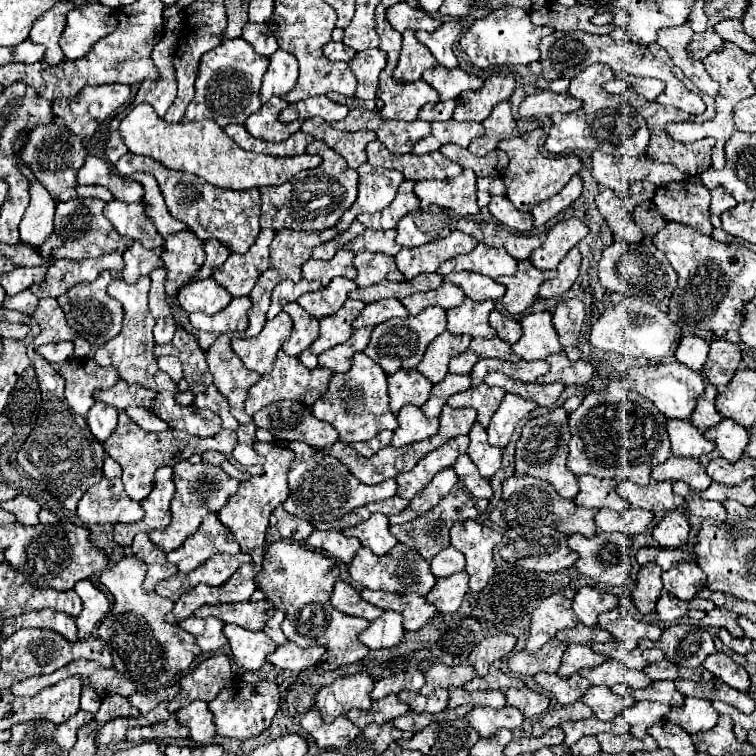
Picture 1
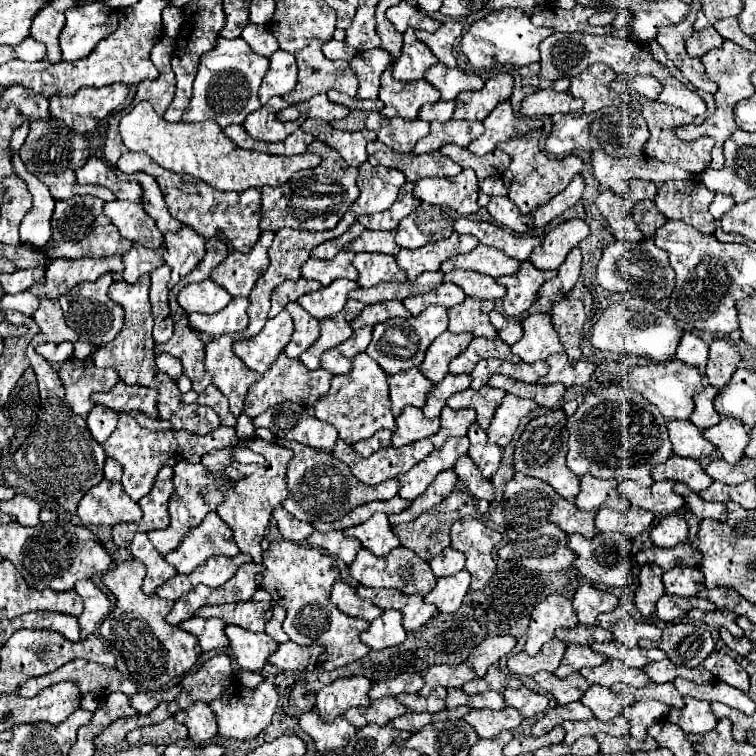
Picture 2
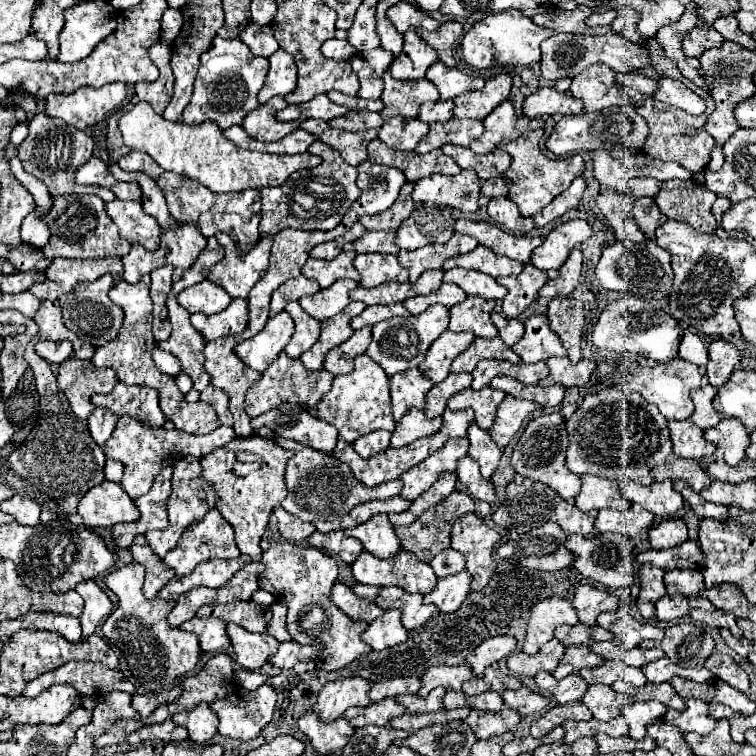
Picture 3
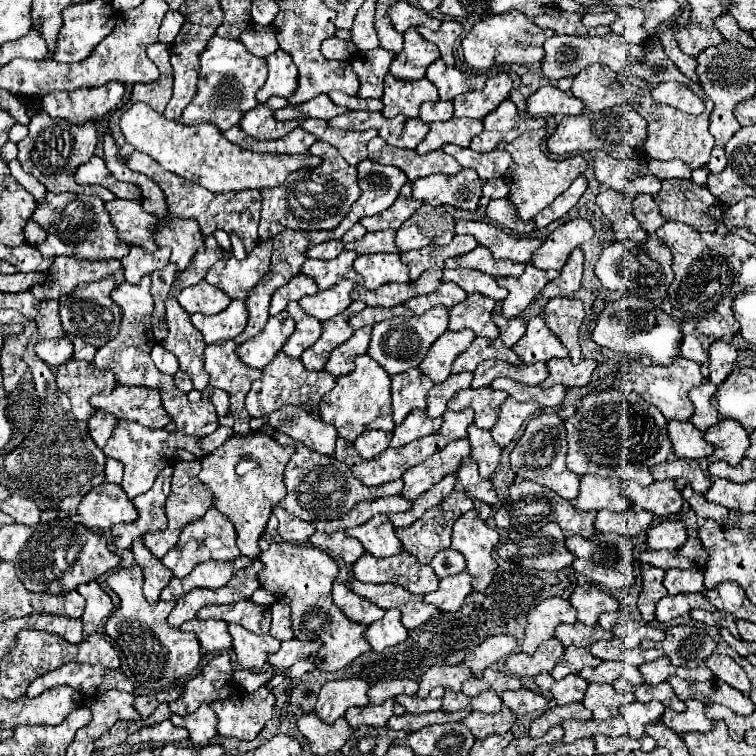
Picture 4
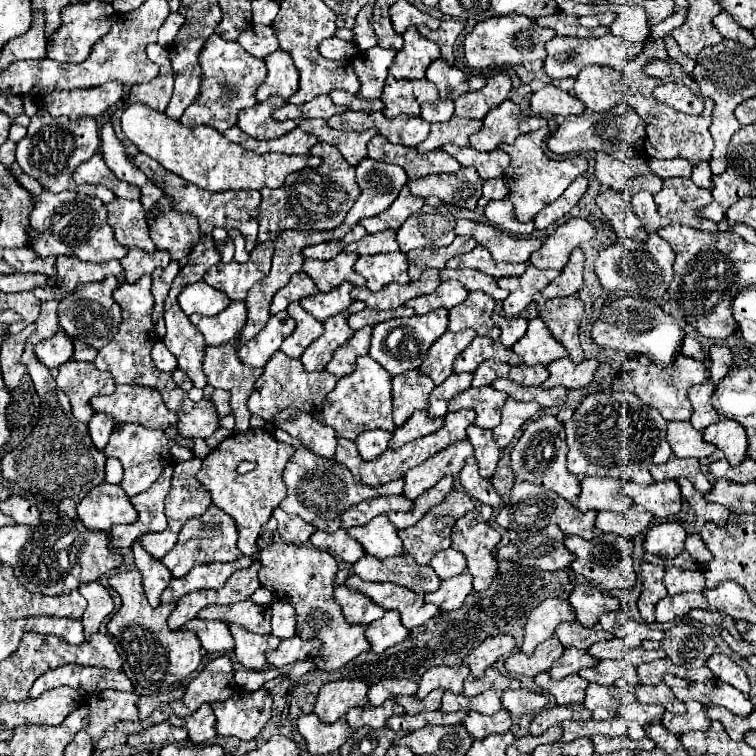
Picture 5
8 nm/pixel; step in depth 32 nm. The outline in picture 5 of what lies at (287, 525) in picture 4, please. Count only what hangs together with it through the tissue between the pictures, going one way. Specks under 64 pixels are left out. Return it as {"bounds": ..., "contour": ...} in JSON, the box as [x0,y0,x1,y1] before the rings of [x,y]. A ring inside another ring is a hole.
{"bounds":[274,508,316,544],"contour":[[[282,508],[274,510],[274,518],[278,520],[278,534],[288,544],[304,544],[316,532],[312,524],[300,520],[300,516],[284,512]]]}

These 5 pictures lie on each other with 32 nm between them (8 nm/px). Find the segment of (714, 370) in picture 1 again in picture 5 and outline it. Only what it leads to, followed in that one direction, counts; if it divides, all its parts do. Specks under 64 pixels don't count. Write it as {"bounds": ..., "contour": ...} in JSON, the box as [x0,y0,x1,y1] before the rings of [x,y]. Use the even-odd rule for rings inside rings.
{"bounds":[710,344,734,384],"contour":[[[714,344],[710,348],[710,382],[718,384],[734,365],[734,348]]]}

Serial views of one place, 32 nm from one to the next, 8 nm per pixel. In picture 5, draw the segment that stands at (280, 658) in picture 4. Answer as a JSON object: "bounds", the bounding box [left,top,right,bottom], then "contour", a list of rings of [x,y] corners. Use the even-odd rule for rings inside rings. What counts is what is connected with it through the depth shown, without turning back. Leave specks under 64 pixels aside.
{"bounds":[266,636,320,668],"contour":[[[294,636],[294,638],[282,640],[280,646],[278,646],[278,650],[268,652],[266,660],[274,668],[282,668],[282,666],[292,664],[296,660],[314,658],[316,652],[318,652],[318,648],[320,648],[320,640],[302,640],[302,638]]]}

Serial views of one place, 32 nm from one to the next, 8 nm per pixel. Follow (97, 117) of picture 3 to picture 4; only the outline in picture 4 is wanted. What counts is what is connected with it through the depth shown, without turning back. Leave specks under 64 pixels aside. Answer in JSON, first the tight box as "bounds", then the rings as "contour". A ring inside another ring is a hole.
{"bounds":[42,82,124,124],"contour":[[[108,82],[100,88],[80,88],[74,92],[52,92],[42,98],[44,112],[64,118],[70,124],[86,124],[104,118],[124,100],[124,84]]]}

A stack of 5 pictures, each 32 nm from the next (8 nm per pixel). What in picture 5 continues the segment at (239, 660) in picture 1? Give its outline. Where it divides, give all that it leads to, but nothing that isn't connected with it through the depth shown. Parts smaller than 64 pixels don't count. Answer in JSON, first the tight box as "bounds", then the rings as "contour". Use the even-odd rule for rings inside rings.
{"bounds":[230,624,280,670],"contour":[[[238,624],[230,626],[230,634],[234,638],[234,654],[246,670],[262,670],[266,666],[266,652],[276,650],[280,644],[276,636],[252,634]]]}

